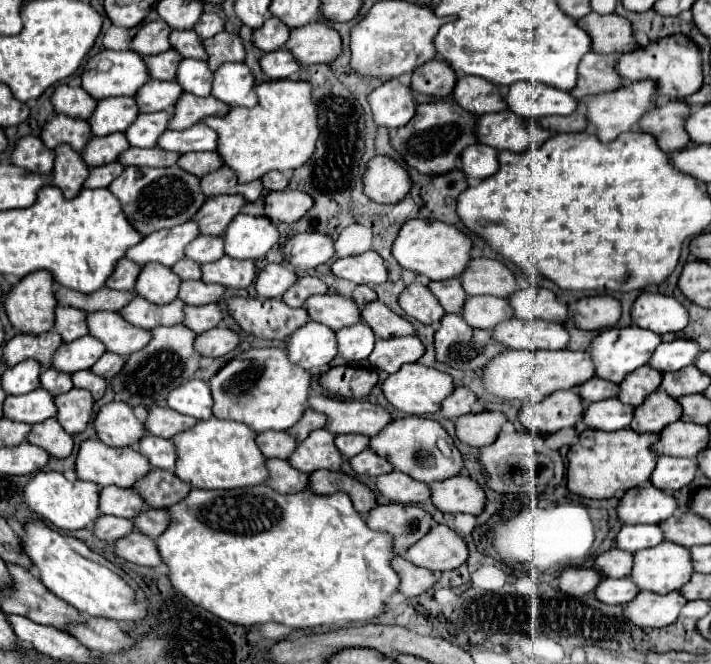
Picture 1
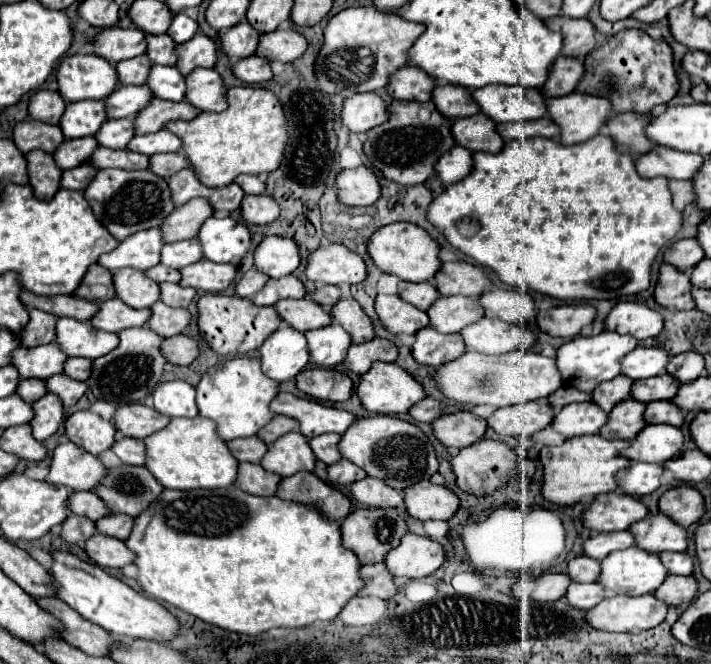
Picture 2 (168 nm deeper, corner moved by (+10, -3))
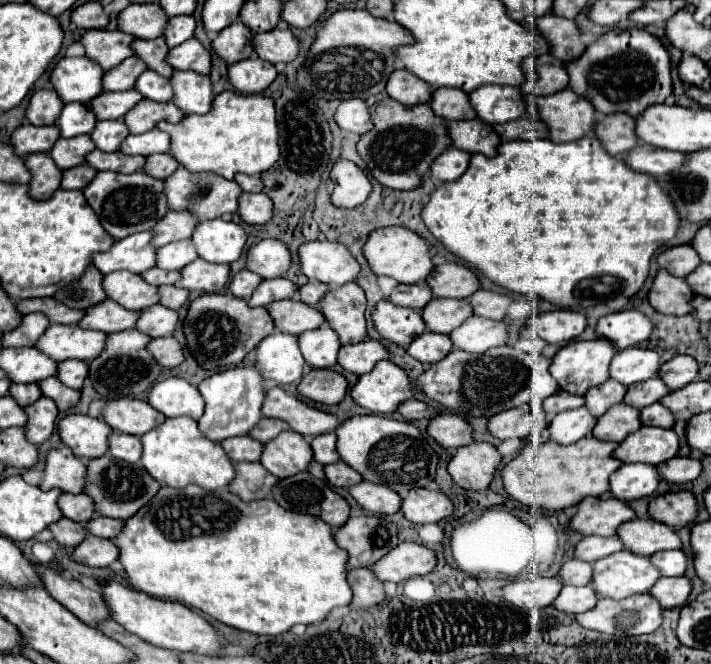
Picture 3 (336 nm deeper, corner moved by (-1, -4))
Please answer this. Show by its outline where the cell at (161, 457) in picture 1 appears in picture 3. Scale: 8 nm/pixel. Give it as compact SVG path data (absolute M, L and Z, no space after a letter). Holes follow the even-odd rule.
M112 433L110 437L110 455L120 459L120 461L128 461L128 463L136 463L142 457L142 441L136 435L126 435L126 433Z

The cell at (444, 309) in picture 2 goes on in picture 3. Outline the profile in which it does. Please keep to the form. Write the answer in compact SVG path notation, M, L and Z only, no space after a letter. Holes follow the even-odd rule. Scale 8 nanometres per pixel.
M432 299L424 309L422 317L426 329L434 333L452 333L466 319L474 315L474 309L468 299Z

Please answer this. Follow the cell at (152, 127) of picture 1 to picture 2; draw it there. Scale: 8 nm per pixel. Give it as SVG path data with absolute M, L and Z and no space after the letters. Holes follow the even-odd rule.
M121 118L105 120L105 124L101 124L101 128L97 130L95 140L99 142L99 146L105 148L125 148L133 136L135 136L133 122L129 118Z

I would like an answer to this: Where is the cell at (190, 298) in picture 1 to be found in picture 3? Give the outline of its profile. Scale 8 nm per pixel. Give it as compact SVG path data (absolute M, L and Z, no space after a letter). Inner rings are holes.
M162 285L160 289L160 303L168 309L182 309L184 305L188 305L188 289L180 289L174 285Z

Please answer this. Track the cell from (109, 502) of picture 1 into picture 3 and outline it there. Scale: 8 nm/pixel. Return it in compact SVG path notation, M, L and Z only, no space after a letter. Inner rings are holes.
M64 493L64 495L60 495L58 505L60 505L62 515L66 515L68 519L78 521L78 523L88 523L90 519L94 519L98 515L92 497L88 497L86 493L80 493L80 495Z

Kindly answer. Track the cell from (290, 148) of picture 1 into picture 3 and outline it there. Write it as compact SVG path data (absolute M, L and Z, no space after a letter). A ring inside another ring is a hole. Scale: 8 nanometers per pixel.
M224 91L216 95L210 113L186 115L178 125L162 121L158 129L172 137L172 155L180 161L180 165L196 173L216 173L224 179L234 179L236 173L260 175L272 169L280 159L276 105L264 95Z

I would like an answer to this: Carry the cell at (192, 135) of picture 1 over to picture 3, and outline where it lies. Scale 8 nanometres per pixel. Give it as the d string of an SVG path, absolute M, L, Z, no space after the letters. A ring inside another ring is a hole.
M152 129L144 135L128 135L124 145L120 147L122 153L128 155L142 155L148 157L152 153L168 153L170 151L170 137L160 129Z

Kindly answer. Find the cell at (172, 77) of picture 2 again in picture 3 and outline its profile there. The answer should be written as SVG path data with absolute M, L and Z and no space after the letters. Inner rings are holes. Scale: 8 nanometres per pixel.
M144 71L140 75L140 81L136 81L136 89L152 101L172 101L174 97L168 77L162 77L156 71Z

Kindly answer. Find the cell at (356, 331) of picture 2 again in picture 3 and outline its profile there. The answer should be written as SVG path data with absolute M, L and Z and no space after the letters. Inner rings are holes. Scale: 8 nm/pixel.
M356 283L332 289L320 301L320 311L344 345L366 339L366 295Z

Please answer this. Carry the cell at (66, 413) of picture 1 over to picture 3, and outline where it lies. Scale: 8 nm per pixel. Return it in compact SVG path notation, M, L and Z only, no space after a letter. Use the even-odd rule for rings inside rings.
M40 397L36 403L26 407L28 423L26 423L26 439L34 445L42 445L50 439L50 435L56 429L56 417L58 407L52 399Z

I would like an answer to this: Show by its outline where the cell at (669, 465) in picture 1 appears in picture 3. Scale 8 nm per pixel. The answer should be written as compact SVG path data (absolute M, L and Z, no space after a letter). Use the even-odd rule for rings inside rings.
M622 465L610 477L610 491L616 499L636 501L652 495L660 485L660 473L654 465Z

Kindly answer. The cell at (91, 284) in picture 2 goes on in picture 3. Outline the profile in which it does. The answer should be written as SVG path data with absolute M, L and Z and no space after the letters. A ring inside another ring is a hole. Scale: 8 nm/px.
M90 265L88 273L84 273L84 277L80 277L80 281L74 281L72 285L60 289L60 293L56 293L54 299L62 301L68 307L76 307L76 309L94 307L108 299L106 291L102 287L102 279L104 279L104 275L94 265Z

